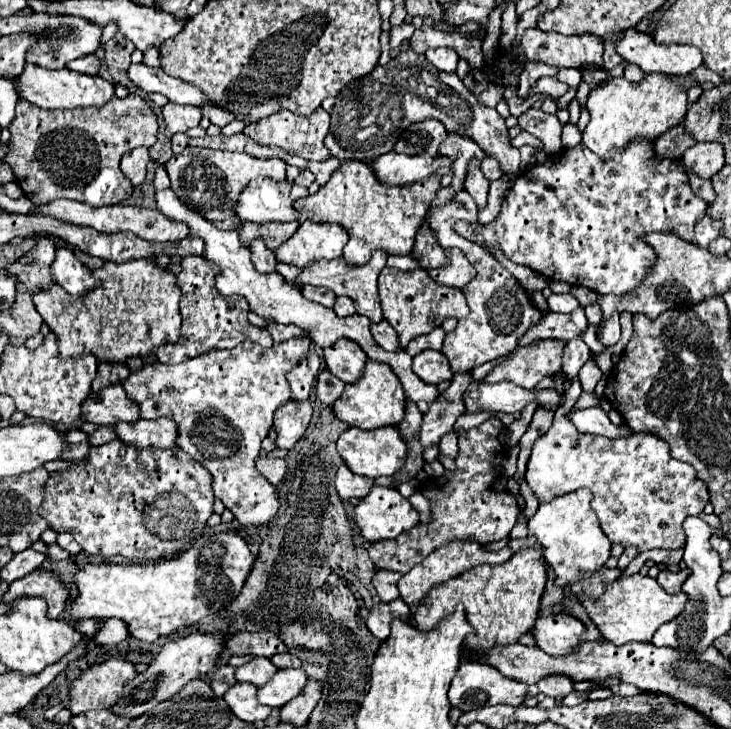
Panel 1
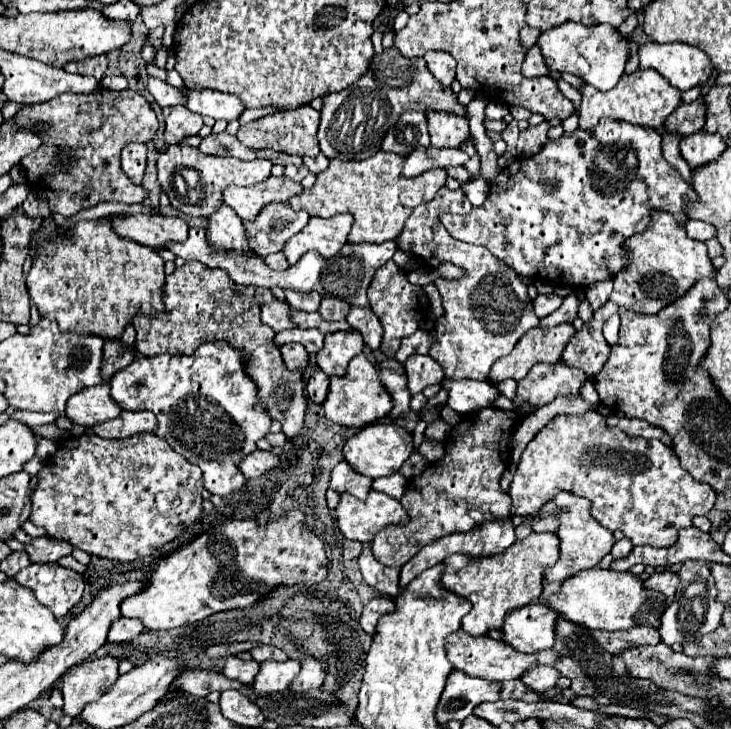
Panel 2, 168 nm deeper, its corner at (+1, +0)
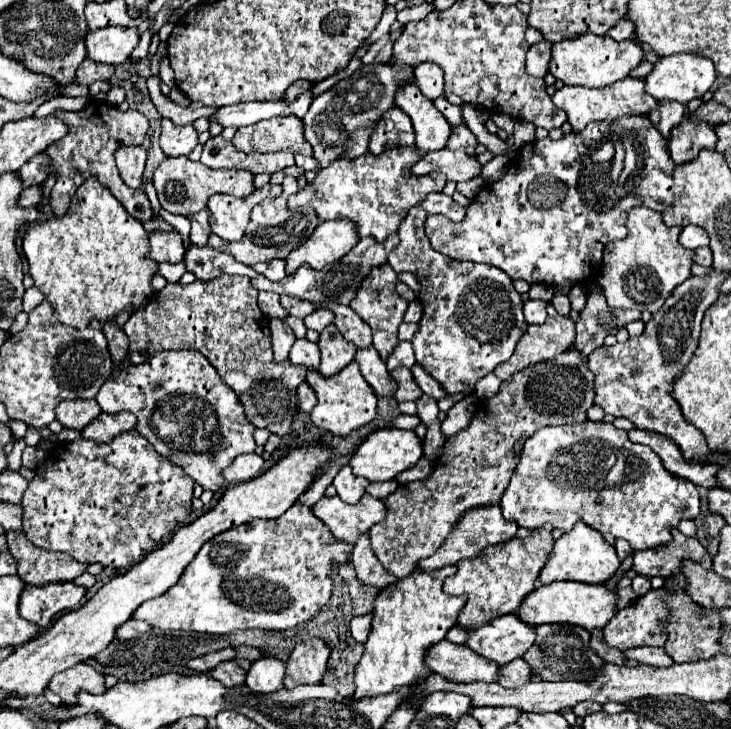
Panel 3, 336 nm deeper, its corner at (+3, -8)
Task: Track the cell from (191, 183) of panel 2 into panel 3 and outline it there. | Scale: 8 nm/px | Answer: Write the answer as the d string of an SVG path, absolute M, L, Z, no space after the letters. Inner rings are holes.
M186 156L178 158L166 158L156 170L152 178L160 206L172 214L180 216L190 216L202 208L206 208L206 202L212 194L218 192L228 192L234 194L236 198L246 198L248 194L254 192L254 176L246 170L212 170L206 168L202 162L192 162Z

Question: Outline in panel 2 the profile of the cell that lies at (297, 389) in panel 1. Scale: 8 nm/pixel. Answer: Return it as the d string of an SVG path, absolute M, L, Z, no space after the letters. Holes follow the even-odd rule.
M284 344L280 348L282 352L282 358L284 358L284 364L288 370L300 370L304 372L308 368L308 360L310 360L310 354L306 354L306 348L304 346L298 346L298 344Z

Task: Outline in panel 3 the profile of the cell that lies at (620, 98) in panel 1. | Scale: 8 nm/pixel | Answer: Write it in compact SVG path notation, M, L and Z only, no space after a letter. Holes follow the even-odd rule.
M624 78L612 86L606 88L584 88L584 86L562 86L560 90L556 90L556 94L552 96L552 102L562 108L568 116L568 122L572 124L574 132L582 132L584 126L588 122L596 122L596 120L606 120L612 122L620 116L642 116L648 114L652 108L658 106L658 100L652 98L646 90L644 90L644 80L638 78Z

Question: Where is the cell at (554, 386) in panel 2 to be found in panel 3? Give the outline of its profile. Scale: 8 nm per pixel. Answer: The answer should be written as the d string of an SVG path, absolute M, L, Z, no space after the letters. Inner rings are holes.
M572 348L566 350L564 354L558 354L556 358L548 362L526 366L524 370L516 372L508 382L502 382L500 392L494 398L476 406L472 422L464 430L446 438L444 454L440 456L436 470L424 482L420 480L420 482L400 484L390 496L384 498L386 518L384 522L378 522L370 530L372 550L378 556L378 560L384 564L384 568L396 578L404 578L412 574L412 570L422 558L432 556L440 548L440 544L446 540L454 524L462 518L460 514L476 506L490 506L500 502L504 490L508 488L512 472L516 470L520 460L520 456L514 452L514 444L530 438L538 428L544 428L544 426L584 422L586 410L592 404L594 404L594 374L590 372L588 364L580 358L580 352Z

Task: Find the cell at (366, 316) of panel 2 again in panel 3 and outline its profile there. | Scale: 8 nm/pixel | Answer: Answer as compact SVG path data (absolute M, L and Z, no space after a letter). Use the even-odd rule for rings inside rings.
M332 304L328 308L334 312L334 326L338 328L338 332L348 342L356 344L358 348L372 346L372 330L370 330L370 326L350 306Z

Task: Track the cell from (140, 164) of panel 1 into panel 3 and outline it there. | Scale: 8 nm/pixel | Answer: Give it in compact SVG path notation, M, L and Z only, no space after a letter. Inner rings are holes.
M122 146L114 154L120 178L130 188L140 188L146 166L146 150L142 146Z

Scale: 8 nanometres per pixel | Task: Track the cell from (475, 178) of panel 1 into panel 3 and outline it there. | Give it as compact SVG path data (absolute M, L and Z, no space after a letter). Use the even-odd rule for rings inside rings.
M460 124L460 126L452 128L452 134L448 138L448 146L446 148L448 150L464 150L468 156L474 156L476 146L478 146L476 136L464 124Z

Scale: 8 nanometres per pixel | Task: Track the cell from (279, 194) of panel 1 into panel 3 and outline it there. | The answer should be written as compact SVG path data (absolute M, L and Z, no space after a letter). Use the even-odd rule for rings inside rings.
M264 184L260 190L254 190L248 198L232 198L228 194L214 194L208 198L206 208L210 210L212 232L226 242L236 242L244 236L244 230L250 222L250 212L264 198L276 198L282 194L282 186Z

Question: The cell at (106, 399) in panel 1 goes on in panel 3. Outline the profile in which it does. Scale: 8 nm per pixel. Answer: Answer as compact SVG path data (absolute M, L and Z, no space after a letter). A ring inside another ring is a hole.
M76 398L68 402L60 402L56 406L56 420L64 428L74 428L74 430L82 430L84 426L88 426L88 422L98 418L98 414L100 414L100 406L96 400Z

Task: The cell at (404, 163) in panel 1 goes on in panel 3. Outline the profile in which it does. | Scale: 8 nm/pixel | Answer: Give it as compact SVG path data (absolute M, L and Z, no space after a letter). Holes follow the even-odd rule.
M438 150L438 152L428 152L422 160L418 160L412 168L414 176L424 176L430 172L442 172L448 180L460 182L460 180L472 180L480 176L482 166L474 156L464 154L462 150Z

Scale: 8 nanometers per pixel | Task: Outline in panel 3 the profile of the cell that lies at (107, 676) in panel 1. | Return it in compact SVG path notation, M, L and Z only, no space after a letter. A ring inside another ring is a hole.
M76 664L52 678L48 682L48 688L62 698L66 706L76 704L76 694L78 692L92 692L92 694L102 694L104 688L104 676L96 672L90 664Z

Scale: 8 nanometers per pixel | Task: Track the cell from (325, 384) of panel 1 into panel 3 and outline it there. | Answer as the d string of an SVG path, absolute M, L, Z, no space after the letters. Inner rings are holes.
M302 382L298 386L298 394L296 396L298 396L298 406L300 406L302 412L310 412L316 406L316 396L314 396L314 392L310 390L310 386L306 382Z

